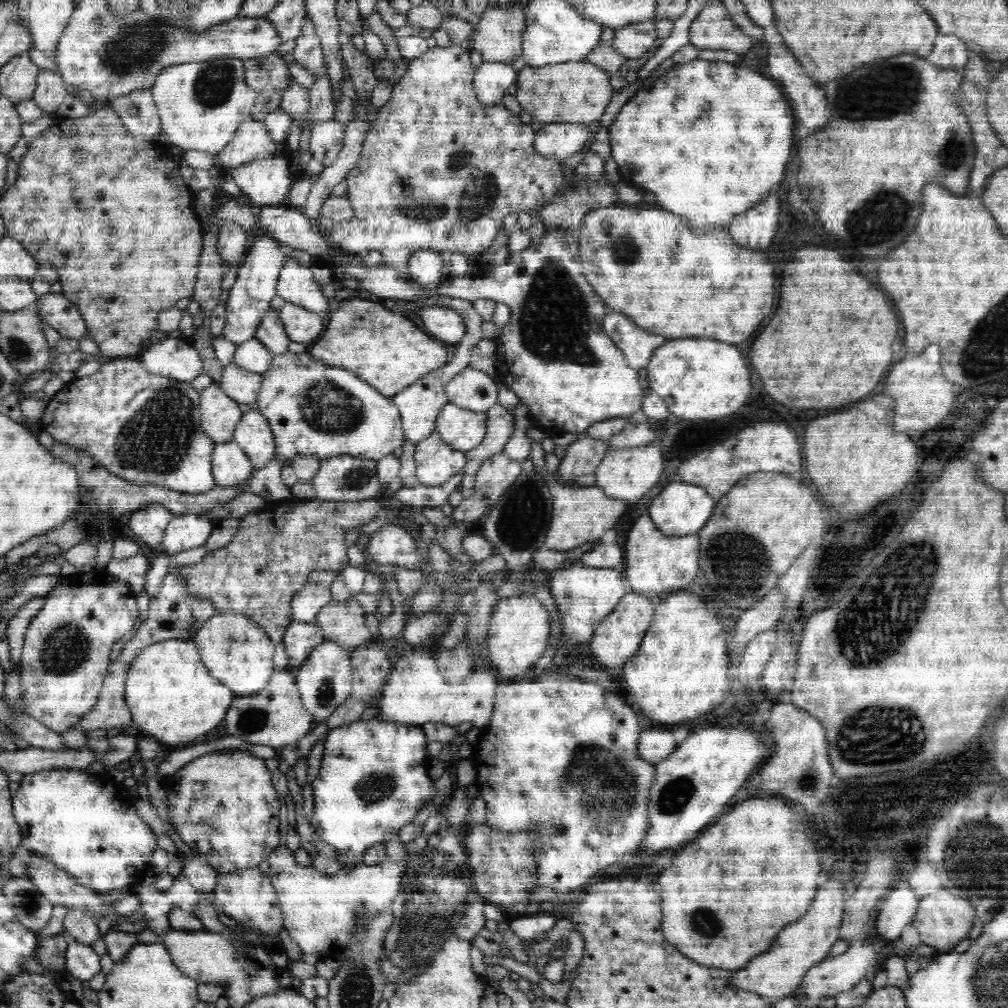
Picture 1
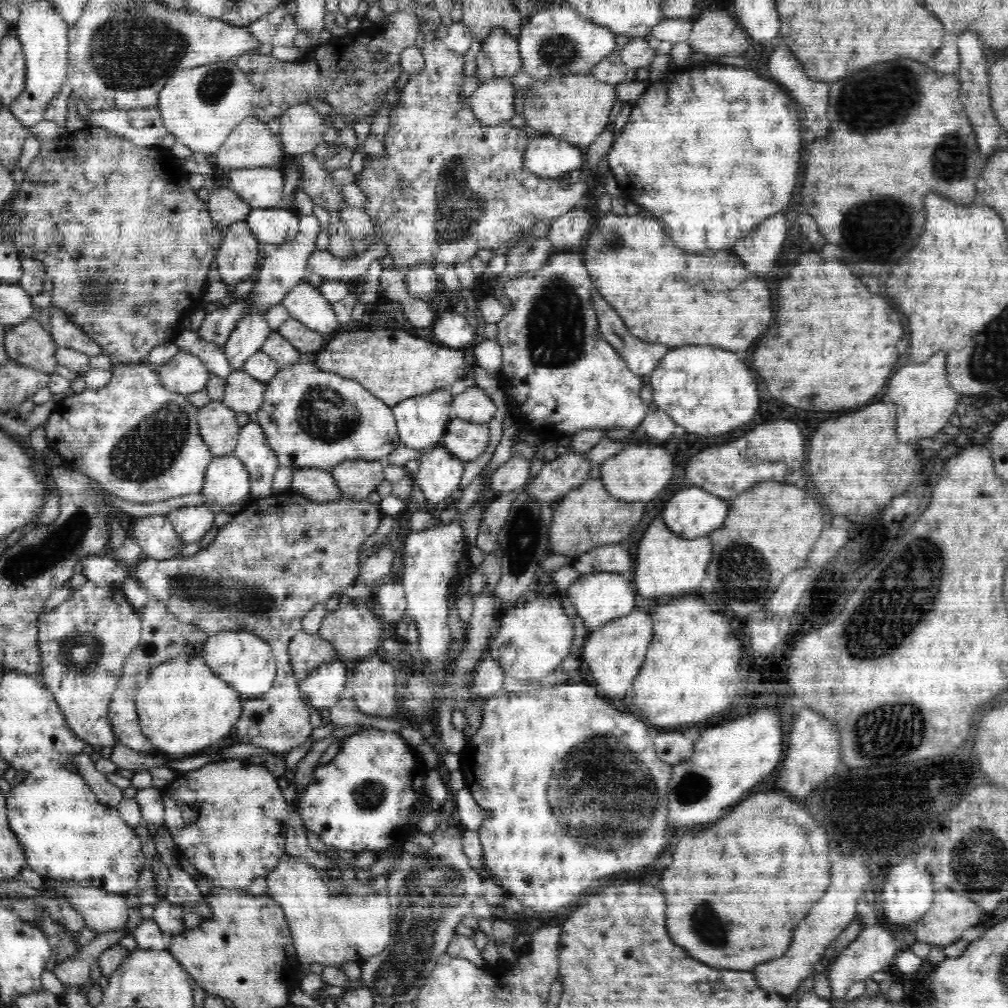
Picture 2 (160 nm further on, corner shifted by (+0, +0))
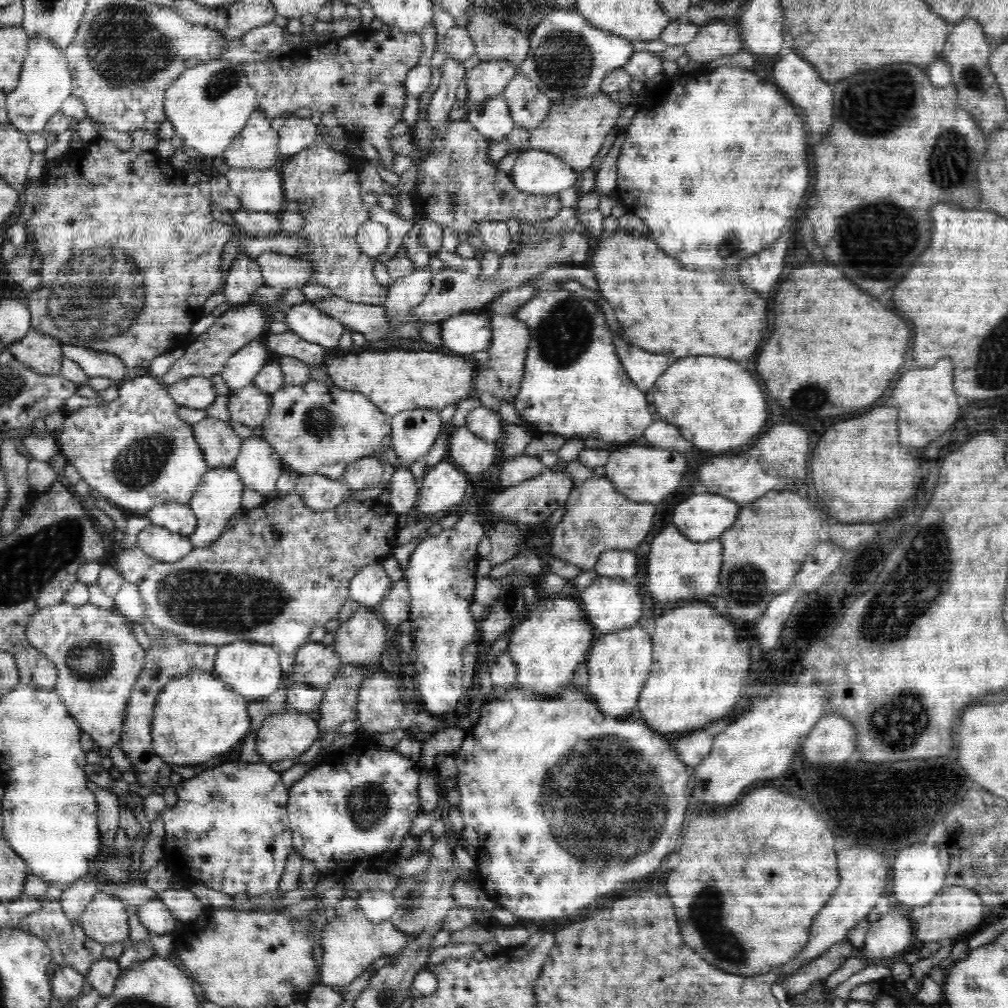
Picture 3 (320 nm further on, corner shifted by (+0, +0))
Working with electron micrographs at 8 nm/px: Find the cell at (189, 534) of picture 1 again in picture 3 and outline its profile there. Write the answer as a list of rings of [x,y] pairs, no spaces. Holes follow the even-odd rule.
[[[164,503],[147,511],[146,516],[151,524],[184,537],[196,530],[197,518],[188,504]]]

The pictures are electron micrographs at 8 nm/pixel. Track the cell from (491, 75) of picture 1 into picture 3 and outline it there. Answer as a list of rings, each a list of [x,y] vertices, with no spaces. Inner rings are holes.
[[[502,94],[488,98],[484,104],[472,105],[468,119],[482,136],[494,140],[495,144],[502,142],[515,126]]]

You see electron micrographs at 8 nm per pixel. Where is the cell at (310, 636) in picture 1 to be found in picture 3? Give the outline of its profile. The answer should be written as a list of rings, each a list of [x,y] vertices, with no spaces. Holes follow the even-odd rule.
[[[310,640],[296,652],[291,679],[298,684],[315,685],[325,690],[342,665],[332,646]]]

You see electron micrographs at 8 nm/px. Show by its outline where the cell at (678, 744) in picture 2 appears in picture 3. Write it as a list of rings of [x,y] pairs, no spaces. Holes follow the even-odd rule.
[[[694,732],[692,736],[671,744],[671,748],[680,757],[680,762],[686,764],[688,779],[692,780],[692,772],[695,772],[696,765],[712,750],[712,736],[708,732]]]

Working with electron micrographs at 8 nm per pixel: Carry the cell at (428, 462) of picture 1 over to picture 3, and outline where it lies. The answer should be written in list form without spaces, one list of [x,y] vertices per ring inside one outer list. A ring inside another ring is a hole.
[[[447,458],[438,462],[436,466],[427,468],[420,480],[415,514],[423,518],[430,514],[446,512],[454,506],[463,506],[469,492],[466,488],[468,482],[471,482],[470,477]]]

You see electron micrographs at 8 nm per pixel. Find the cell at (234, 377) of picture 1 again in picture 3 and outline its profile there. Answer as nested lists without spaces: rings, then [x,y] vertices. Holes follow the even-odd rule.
[[[255,384],[240,391],[232,391],[228,396],[231,421],[254,428],[262,426],[269,416],[271,396],[260,391]]]

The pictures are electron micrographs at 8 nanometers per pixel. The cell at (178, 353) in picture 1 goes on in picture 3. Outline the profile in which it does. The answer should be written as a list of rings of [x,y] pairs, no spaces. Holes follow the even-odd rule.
[[[190,376],[184,380],[176,380],[176,384],[168,388],[168,393],[178,406],[206,412],[218,396],[214,383],[204,376]]]

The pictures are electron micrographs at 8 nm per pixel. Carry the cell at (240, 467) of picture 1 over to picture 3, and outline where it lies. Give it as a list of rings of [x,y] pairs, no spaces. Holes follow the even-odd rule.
[[[235,468],[209,469],[204,474],[198,490],[188,504],[197,518],[196,530],[189,537],[193,547],[204,548],[219,540],[219,537],[226,530],[228,520],[242,510],[242,492],[245,488],[246,486],[240,480]]]

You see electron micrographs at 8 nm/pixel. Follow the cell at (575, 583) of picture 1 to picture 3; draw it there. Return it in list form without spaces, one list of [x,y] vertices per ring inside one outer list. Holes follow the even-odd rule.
[[[600,576],[596,582],[582,591],[579,602],[582,602],[582,610],[588,622],[598,630],[599,634],[608,632],[620,632],[621,629],[630,628],[637,624],[642,616],[642,600],[636,584],[626,582],[628,579]]]

